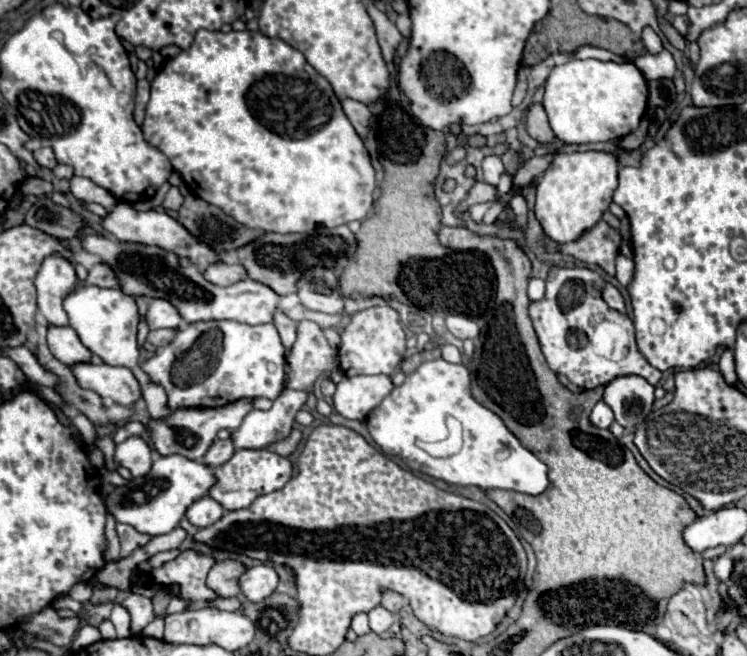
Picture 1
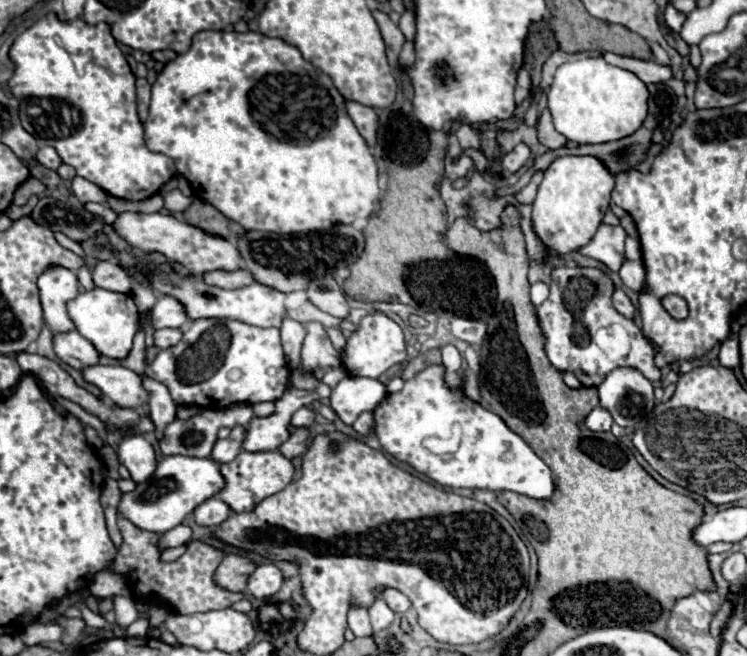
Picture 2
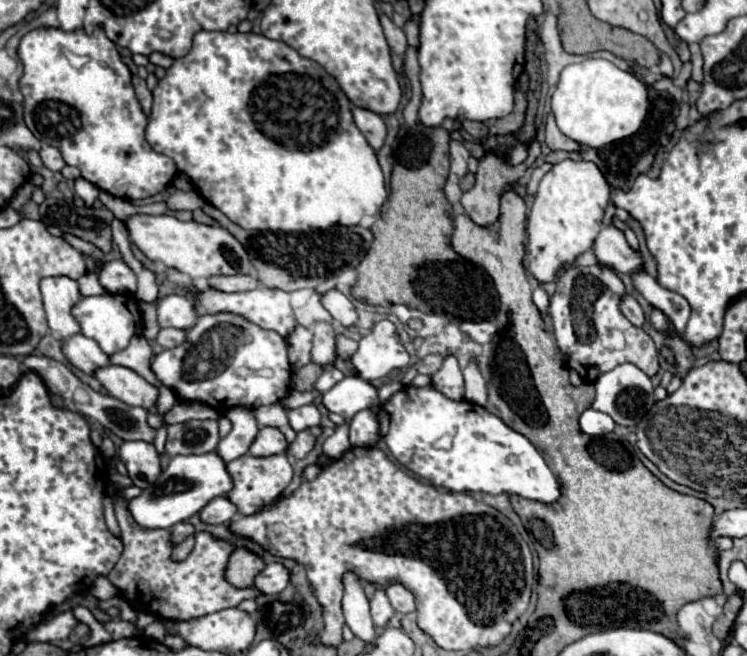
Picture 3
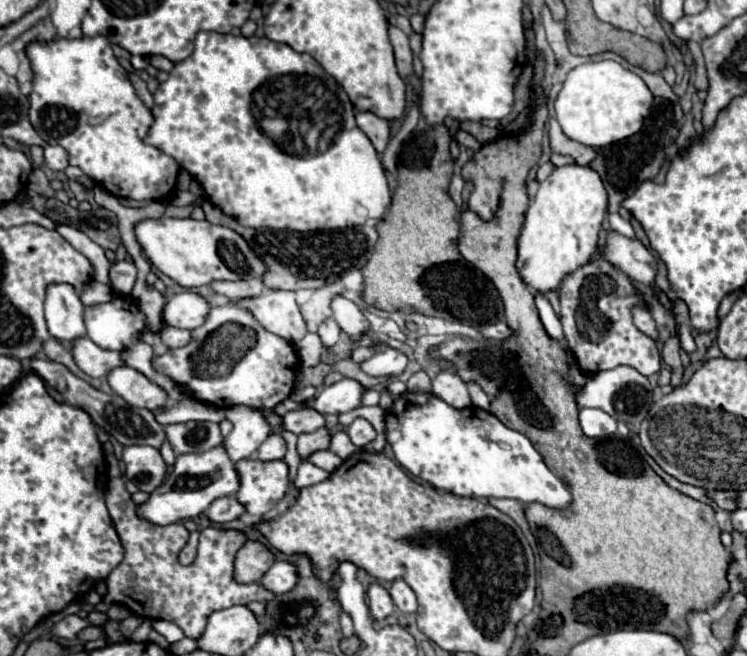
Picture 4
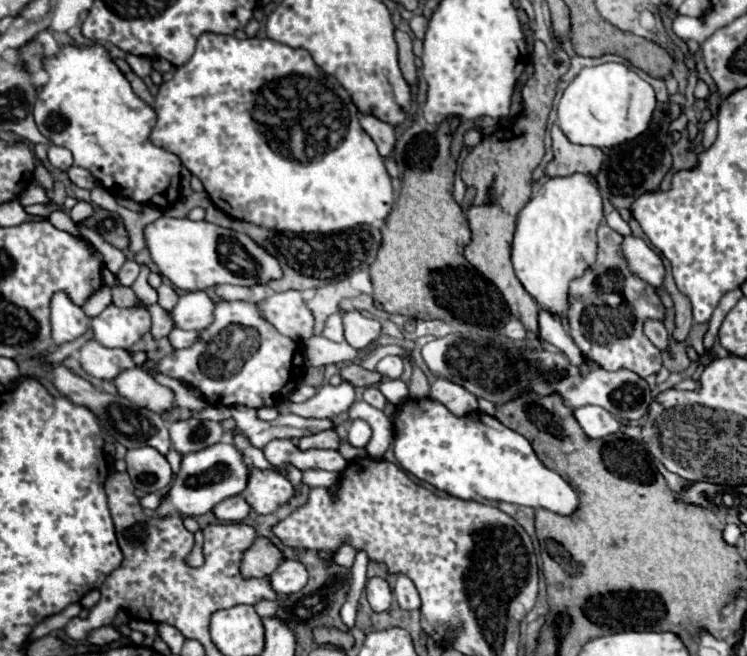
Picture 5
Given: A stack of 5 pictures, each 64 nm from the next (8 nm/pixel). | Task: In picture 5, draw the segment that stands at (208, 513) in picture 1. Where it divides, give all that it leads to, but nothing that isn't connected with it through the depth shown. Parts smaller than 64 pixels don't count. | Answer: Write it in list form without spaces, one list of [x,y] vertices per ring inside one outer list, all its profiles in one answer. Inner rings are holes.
[[[232,496],[232,498],[226,498],[224,502],[218,502],[212,508],[212,514],[220,522],[240,522],[250,514],[250,506],[242,496]]]

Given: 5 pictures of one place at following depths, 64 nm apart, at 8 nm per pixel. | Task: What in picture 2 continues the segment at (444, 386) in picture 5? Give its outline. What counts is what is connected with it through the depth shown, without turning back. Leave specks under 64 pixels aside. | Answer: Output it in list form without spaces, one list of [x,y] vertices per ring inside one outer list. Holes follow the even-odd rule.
[[[444,346],[442,348],[442,364],[446,366],[446,382],[448,382],[448,386],[460,386],[458,368],[462,366],[462,356],[454,346]]]

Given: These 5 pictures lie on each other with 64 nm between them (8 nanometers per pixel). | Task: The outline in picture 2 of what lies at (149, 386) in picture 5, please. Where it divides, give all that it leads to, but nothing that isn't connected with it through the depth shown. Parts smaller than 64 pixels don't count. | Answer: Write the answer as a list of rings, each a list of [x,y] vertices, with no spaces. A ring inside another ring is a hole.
[[[86,366],[82,370],[82,376],[88,384],[98,386],[100,392],[116,406],[140,408],[148,402],[148,392],[142,388],[140,376],[126,366]]]

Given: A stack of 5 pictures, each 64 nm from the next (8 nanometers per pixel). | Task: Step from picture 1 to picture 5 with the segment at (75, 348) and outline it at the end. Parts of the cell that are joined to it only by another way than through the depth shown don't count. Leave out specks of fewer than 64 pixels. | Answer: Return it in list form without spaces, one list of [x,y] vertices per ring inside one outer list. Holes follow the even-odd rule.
[[[88,340],[80,348],[80,364],[90,376],[102,380],[112,380],[120,370],[134,366],[130,352],[120,348],[104,348],[96,340]]]

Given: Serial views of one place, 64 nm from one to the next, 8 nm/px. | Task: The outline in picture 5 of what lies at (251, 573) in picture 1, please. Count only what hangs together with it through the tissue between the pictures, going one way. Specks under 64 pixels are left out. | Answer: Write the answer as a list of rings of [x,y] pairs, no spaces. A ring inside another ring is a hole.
[[[282,560],[280,566],[268,576],[268,580],[272,590],[284,596],[284,594],[290,594],[290,592],[294,594],[302,590],[308,582],[308,572],[298,560]]]

